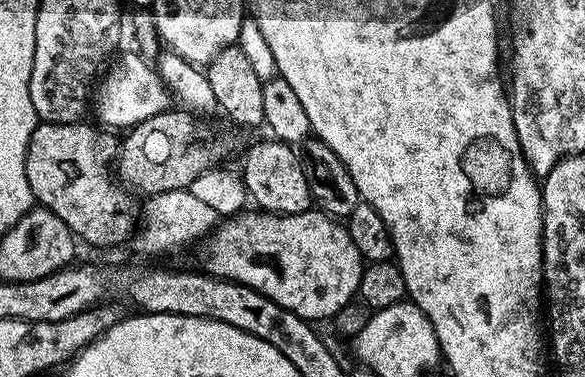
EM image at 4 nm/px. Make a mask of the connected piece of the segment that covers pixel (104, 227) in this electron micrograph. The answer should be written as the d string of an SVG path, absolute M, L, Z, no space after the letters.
M38 122L27 149L27 185L31 185L30 196L55 213L82 244L117 247L138 230L139 203L137 207L138 200L115 181L111 170L117 157L118 136L90 123Z

